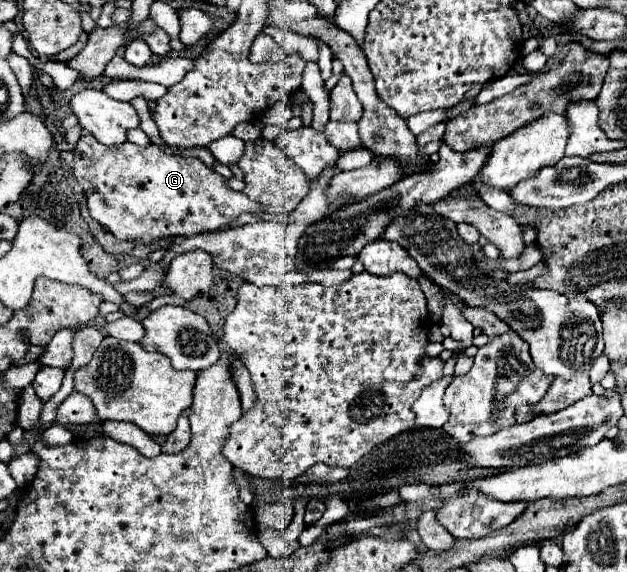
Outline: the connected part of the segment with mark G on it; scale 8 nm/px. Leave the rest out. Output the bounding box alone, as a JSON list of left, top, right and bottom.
[73,133,263,245]

